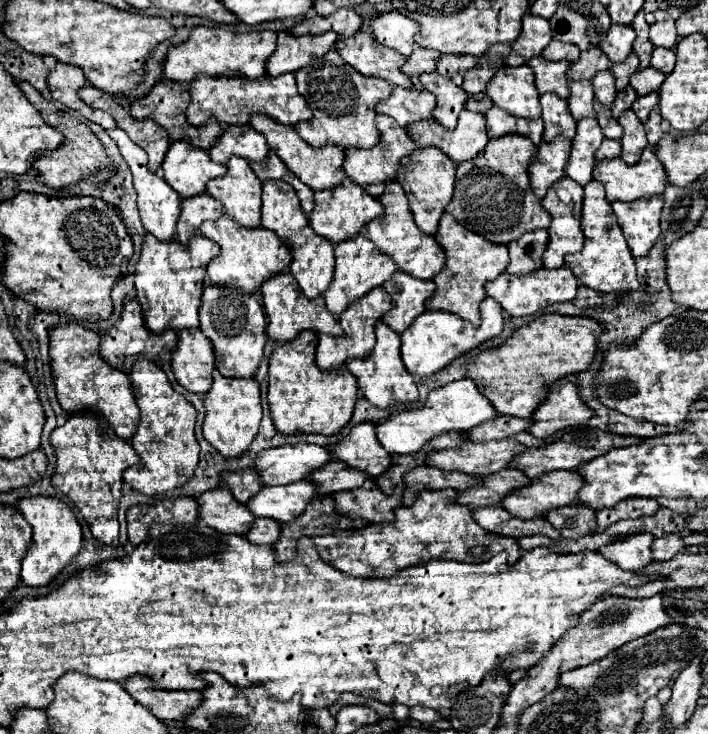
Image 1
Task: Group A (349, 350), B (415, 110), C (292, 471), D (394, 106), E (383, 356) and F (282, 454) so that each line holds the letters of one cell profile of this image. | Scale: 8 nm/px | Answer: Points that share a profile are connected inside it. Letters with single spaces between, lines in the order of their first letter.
A
B D
C F
E

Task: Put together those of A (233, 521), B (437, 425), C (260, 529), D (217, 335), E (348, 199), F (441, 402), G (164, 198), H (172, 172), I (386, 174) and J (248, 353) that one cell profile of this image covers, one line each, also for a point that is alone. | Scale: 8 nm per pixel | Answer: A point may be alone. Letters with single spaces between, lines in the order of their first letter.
A
B F
C
D J
E
G
H
I

